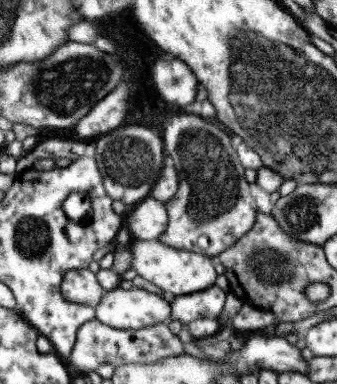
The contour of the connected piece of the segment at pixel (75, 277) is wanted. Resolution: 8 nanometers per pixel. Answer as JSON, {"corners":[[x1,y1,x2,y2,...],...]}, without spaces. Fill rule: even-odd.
{"corners":[[87,268,66,271,59,284,59,289,64,299,92,308,95,308,104,293,95,274,88,271]]}

